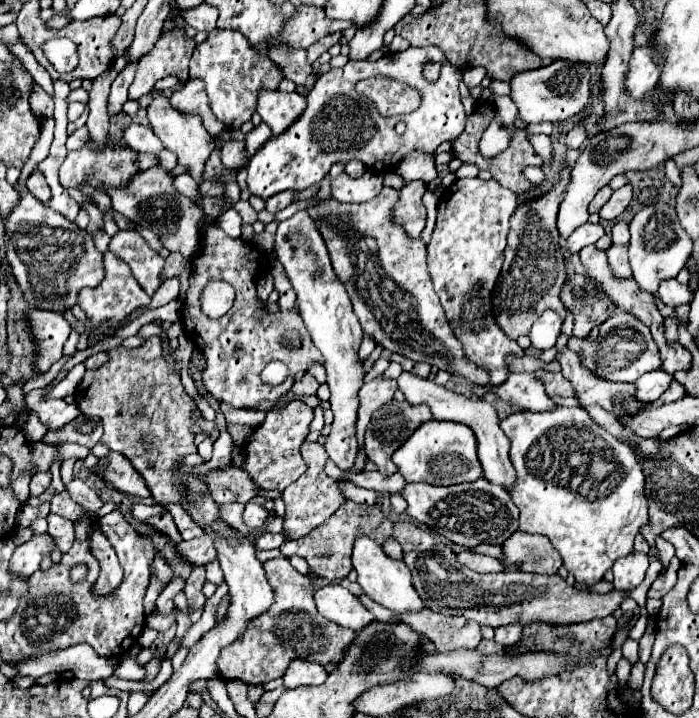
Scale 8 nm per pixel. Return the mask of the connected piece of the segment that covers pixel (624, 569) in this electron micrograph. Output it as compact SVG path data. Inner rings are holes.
M631 552L619 560L615 560L613 564L613 586L617 590L631 590L635 586L639 586L645 578L647 572L647 554L641 552Z

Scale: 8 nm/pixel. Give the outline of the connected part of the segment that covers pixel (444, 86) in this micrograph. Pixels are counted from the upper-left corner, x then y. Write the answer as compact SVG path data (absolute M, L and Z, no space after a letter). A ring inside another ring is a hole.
M437 46L407 48L405 52L395 52L393 56L385 54L377 62L349 60L343 68L331 68L317 78L315 86L307 94L307 110L303 110L293 126L289 126L279 136L271 136L249 160L247 184L251 194L269 198L283 190L305 190L311 184L321 182L329 168L337 162L347 164L351 160L359 160L371 170L393 172L399 162L415 150L433 154L441 142L455 140L465 128L465 110L459 96L461 78L463 72L457 66L451 66L443 50L437 50ZM423 62L441 64L441 76L435 84L425 82L421 74ZM371 76L405 82L421 94L421 106L411 114L399 114L391 118L381 116L375 102L355 90L359 80ZM399 120L407 124L407 130L401 136L397 136L393 130Z

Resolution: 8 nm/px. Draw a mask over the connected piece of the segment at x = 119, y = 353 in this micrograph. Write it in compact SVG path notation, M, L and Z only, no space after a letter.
M151 336L143 342L143 346L127 350L123 346L109 350L111 360L103 364L97 370L87 370L81 384L75 392L75 402L79 404L81 412L87 416L101 416L105 434L101 438L101 444L109 446L111 450L117 450L129 458L133 468L143 476L147 482L147 488L151 490L151 498L159 504L179 504L183 506L183 490L179 490L179 480L187 476L181 470L179 460L197 452L197 446L193 444L191 434L191 410L195 406L193 398L183 390L181 378L169 370L169 364L161 356L161 340L159 336Z

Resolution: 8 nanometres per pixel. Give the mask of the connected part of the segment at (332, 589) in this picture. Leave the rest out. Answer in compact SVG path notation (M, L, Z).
M339 584L319 588L315 592L315 604L321 616L351 630L361 630L375 618L347 588Z

